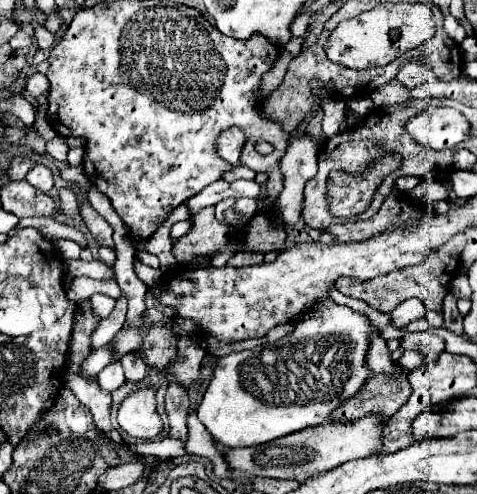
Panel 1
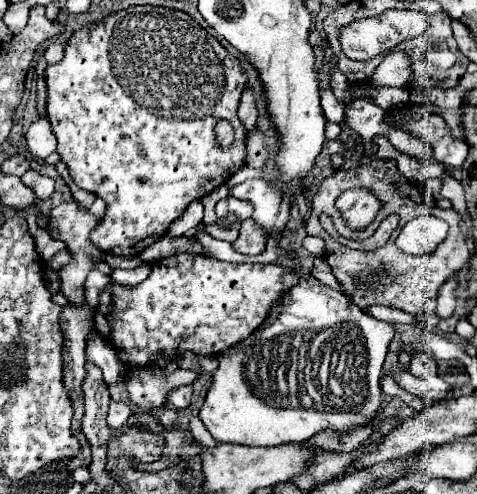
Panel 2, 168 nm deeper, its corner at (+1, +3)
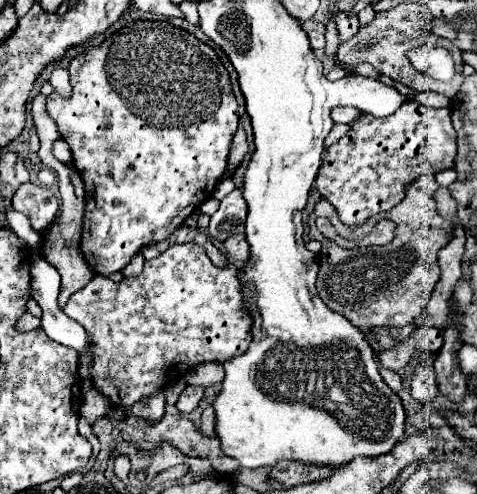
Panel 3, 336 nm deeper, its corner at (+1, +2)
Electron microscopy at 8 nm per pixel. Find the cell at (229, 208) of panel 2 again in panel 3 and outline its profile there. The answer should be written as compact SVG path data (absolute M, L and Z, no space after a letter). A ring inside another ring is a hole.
M234 189L230 195L226 195L220 201L218 211L210 217L208 233L216 241L226 241L230 235L244 233L244 221L246 221L248 205L242 197L240 189Z

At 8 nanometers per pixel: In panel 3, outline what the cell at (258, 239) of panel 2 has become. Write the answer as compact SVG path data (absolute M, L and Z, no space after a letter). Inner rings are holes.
M232 235L224 241L224 245L226 245L226 253L232 261L238 261L238 263L248 261L250 249L248 249L248 241L244 235Z

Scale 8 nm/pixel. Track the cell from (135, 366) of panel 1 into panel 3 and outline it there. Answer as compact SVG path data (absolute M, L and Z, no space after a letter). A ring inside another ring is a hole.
M154 393L152 397L146 397L144 401L138 401L136 405L126 409L126 415L134 415L134 417L142 417L146 421L158 421L164 415L164 405L166 405L166 395L162 393Z

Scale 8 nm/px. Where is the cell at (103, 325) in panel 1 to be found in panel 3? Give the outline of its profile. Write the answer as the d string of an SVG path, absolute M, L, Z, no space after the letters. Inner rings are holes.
M138 253L138 255L122 269L122 275L124 275L124 277L136 277L136 275L142 273L142 269L144 269L144 257Z

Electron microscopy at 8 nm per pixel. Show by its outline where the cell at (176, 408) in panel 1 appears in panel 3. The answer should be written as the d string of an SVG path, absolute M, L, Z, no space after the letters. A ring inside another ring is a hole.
M188 385L188 387L180 393L180 397L178 397L178 401L176 401L178 411L180 411L180 413L190 413L190 411L194 411L194 409L198 407L202 395L204 395L204 387Z

